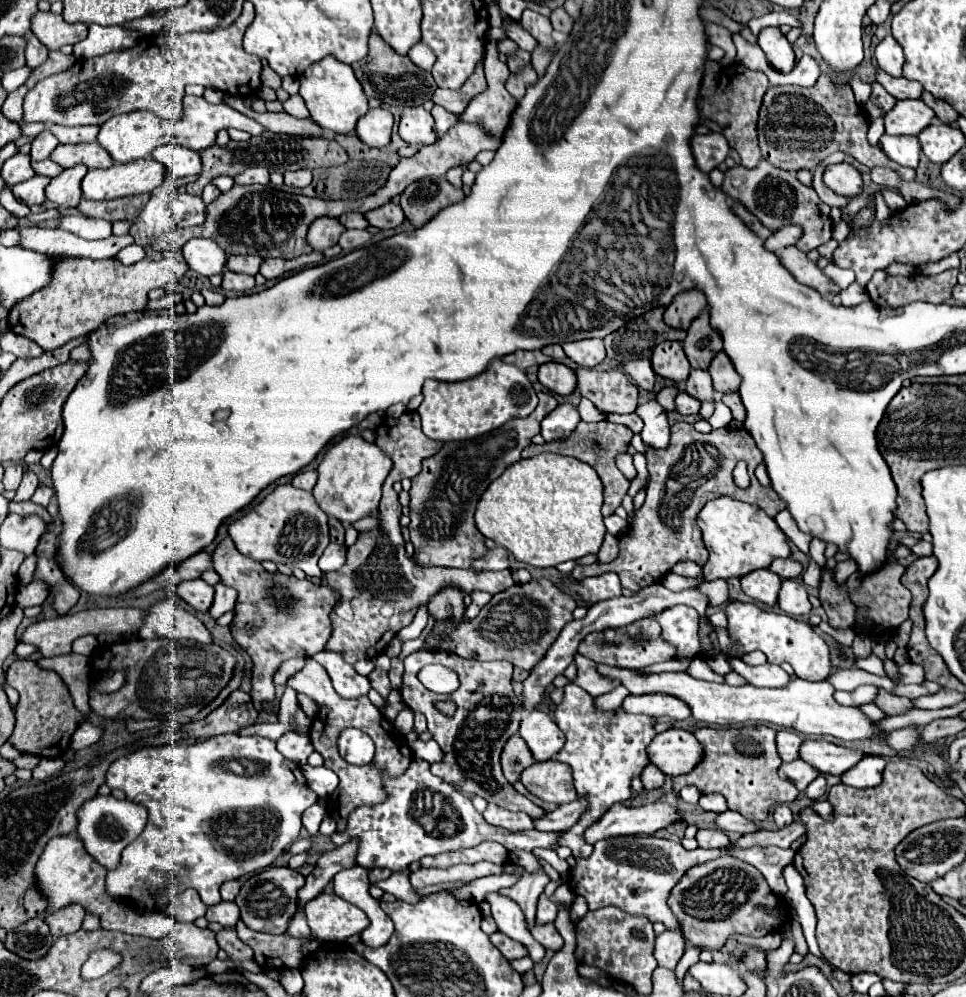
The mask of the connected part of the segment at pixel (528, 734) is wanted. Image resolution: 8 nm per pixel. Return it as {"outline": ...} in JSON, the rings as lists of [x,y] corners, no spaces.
{"outline":[[[533,710],[521,720],[519,736],[527,742],[535,760],[551,760],[565,744],[565,736],[559,726],[541,710]]]}

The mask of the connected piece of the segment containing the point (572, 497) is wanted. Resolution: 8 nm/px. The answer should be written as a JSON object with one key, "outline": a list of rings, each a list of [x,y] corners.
{"outline":[[[547,452],[527,460],[519,460],[513,466],[507,466],[503,474],[489,484],[489,488],[477,502],[475,522],[485,538],[507,548],[515,556],[515,560],[547,568],[547,566],[557,566],[559,562],[577,560],[585,554],[599,552],[599,546],[605,536],[601,506],[603,506],[603,486],[597,472],[589,464],[573,456]]]}

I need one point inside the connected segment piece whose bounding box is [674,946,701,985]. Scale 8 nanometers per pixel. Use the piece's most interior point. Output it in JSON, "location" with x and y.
{"location":[691,955]}

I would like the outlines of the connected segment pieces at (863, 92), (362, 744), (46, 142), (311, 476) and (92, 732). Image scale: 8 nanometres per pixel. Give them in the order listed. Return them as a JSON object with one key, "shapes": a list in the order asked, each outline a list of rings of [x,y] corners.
{"shapes":[[[[851,78],[851,88],[853,88],[853,94],[857,98],[857,104],[865,104],[865,100],[871,94],[871,86],[865,84],[865,82],[861,82],[859,78]]],[[[349,728],[349,730],[341,732],[341,736],[339,736],[339,754],[347,762],[357,764],[357,766],[369,764],[373,760],[373,752],[375,752],[375,746],[371,744],[371,738],[367,734],[363,734],[361,730]]],[[[43,130],[33,142],[31,142],[31,160],[33,162],[39,162],[39,160],[45,160],[49,158],[49,154],[55,150],[57,146],[57,138],[49,132],[49,130]]],[[[301,470],[301,472],[297,472],[297,474],[293,476],[293,480],[291,480],[291,484],[293,484],[295,488],[307,490],[307,492],[313,490],[315,482],[317,482],[317,472],[315,472],[315,470]]],[[[83,722],[83,724],[75,730],[75,734],[73,734],[73,738],[71,738],[71,748],[75,748],[75,750],[87,748],[87,746],[95,744],[95,742],[99,740],[99,736],[101,736],[101,728],[99,728],[99,726],[93,726],[93,724],[89,724],[89,722]]]]}

